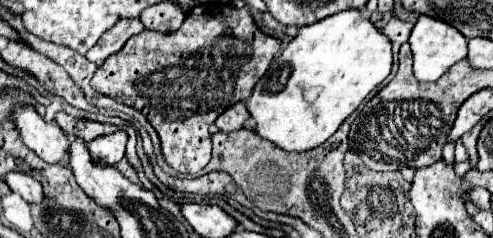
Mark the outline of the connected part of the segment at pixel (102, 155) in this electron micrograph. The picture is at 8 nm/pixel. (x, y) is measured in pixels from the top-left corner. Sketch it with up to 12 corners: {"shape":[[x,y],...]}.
{"shape":[[115,131],[89,143],[95,163],[115,165],[125,157],[127,133]]}

